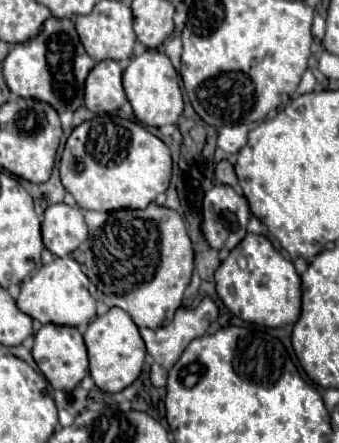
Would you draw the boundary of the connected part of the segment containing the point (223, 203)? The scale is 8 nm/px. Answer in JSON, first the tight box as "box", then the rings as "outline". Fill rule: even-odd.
{"box":[202,185,252,249],"outline":[[[214,185],[204,195],[202,215],[202,231],[214,249],[226,249],[228,239],[230,249],[234,249],[244,239],[246,225],[252,217],[246,197],[236,193],[230,185]],[[226,223],[230,223],[230,231]]]}

